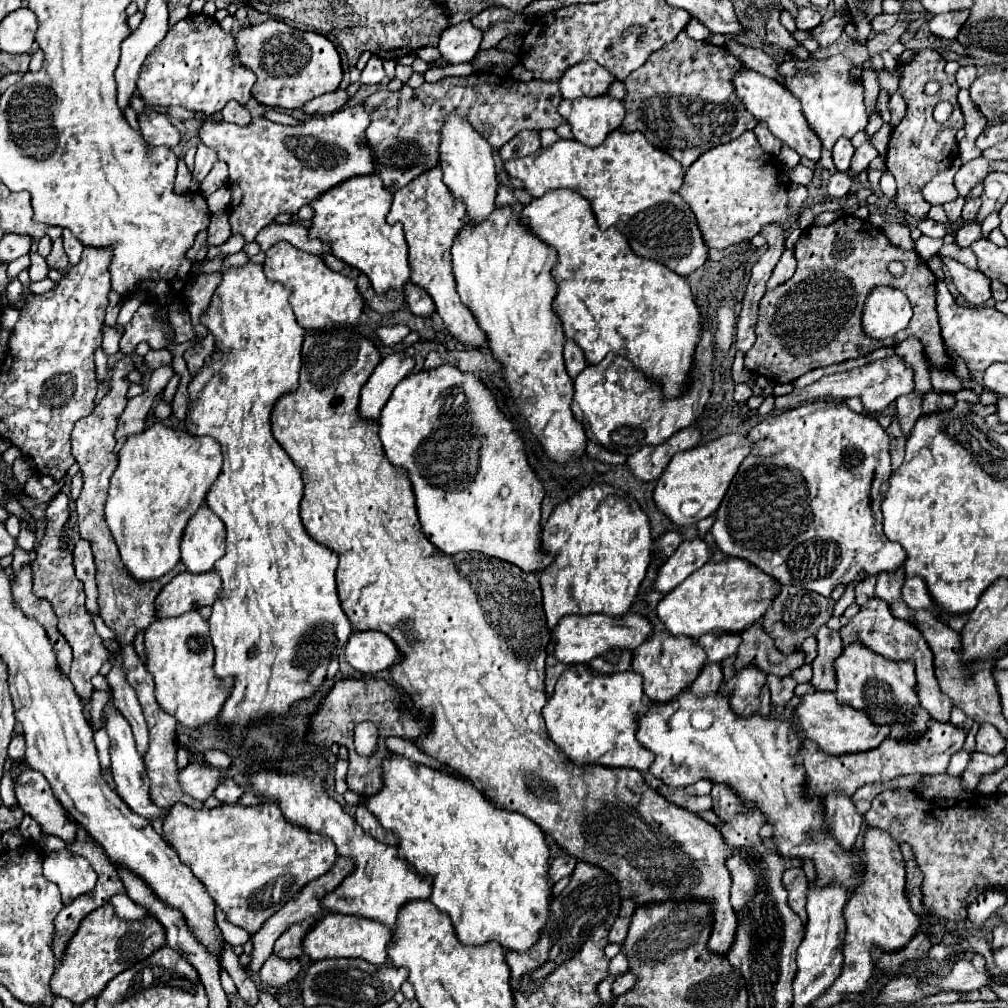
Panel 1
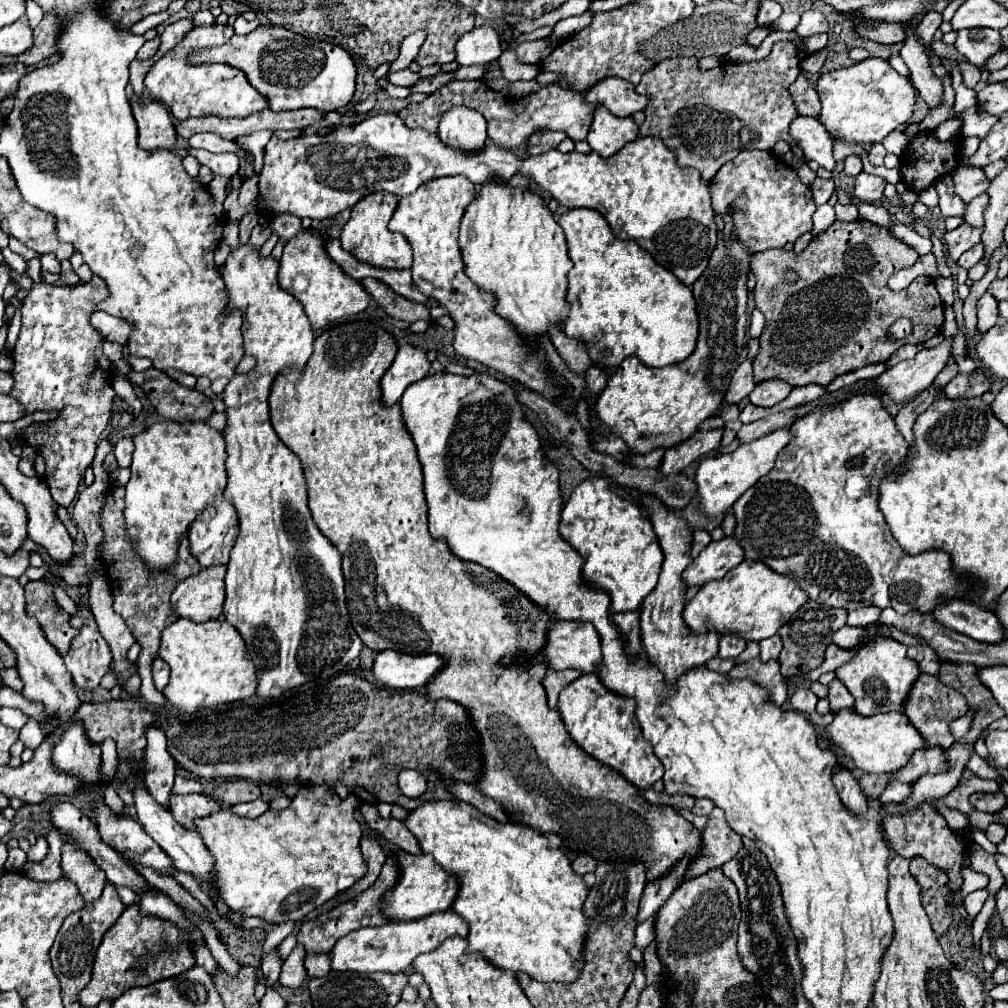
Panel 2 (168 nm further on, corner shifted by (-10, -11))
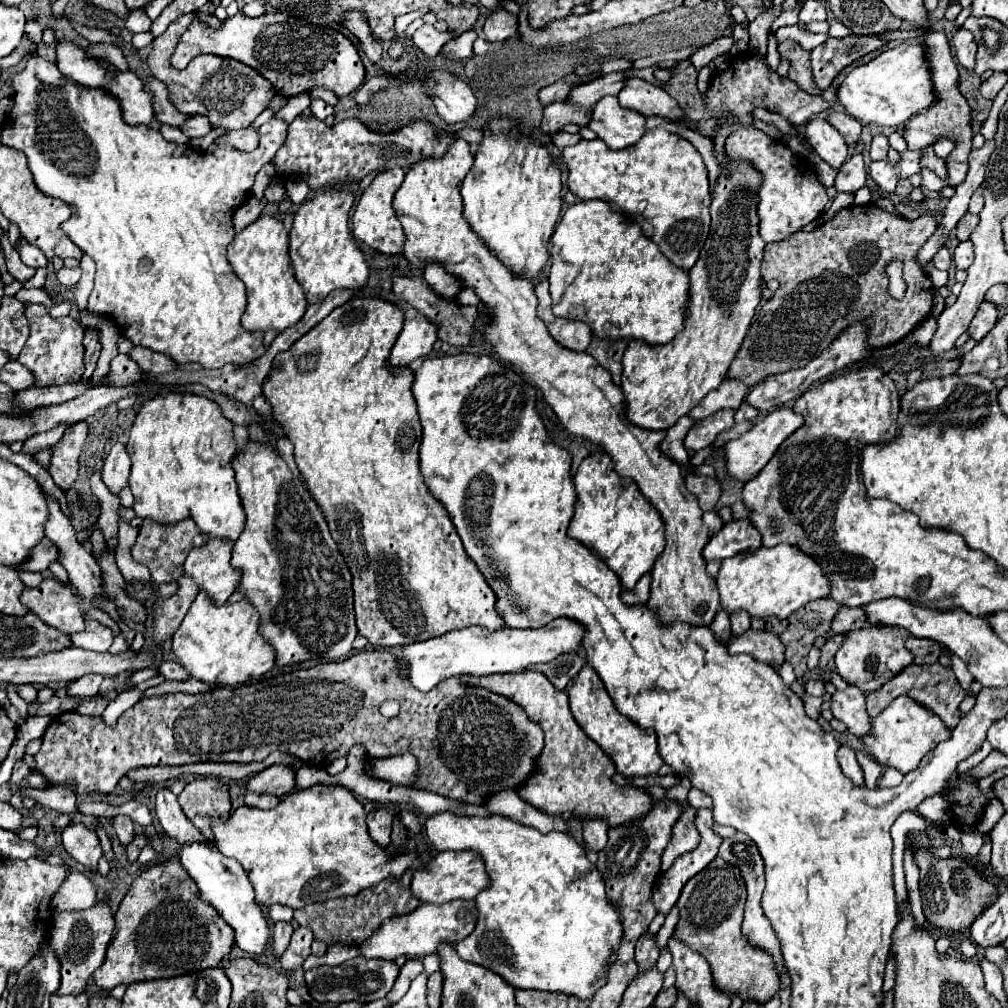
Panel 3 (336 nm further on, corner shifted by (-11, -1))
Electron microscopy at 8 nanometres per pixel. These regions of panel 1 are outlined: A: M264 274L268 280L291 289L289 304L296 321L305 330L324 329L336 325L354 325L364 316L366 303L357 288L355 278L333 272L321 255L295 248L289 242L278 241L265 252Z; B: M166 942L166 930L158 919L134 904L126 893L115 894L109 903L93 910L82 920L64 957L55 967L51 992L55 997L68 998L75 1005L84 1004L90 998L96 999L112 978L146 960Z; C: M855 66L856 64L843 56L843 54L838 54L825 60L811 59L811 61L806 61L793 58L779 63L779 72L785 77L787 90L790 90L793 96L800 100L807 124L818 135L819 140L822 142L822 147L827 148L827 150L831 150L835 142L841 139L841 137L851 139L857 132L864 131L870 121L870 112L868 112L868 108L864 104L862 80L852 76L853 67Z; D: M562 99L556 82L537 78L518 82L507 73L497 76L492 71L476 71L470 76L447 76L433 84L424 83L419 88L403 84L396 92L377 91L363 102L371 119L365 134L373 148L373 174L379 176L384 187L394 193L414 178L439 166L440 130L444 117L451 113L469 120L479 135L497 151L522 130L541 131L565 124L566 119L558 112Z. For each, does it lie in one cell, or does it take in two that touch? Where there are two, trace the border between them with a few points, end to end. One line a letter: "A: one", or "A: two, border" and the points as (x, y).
A: one
B: two, border (109, 903), (115, 913), (124, 919), (140, 919), (148, 915)
C: one
D: one

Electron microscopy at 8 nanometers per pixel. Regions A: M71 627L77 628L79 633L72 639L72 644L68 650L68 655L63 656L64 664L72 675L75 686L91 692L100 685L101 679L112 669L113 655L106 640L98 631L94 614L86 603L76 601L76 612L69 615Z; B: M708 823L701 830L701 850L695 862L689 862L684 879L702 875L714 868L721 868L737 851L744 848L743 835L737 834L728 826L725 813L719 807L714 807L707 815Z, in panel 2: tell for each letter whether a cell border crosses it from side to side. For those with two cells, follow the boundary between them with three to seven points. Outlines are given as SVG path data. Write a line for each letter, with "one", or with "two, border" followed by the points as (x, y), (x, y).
A: one
B: one

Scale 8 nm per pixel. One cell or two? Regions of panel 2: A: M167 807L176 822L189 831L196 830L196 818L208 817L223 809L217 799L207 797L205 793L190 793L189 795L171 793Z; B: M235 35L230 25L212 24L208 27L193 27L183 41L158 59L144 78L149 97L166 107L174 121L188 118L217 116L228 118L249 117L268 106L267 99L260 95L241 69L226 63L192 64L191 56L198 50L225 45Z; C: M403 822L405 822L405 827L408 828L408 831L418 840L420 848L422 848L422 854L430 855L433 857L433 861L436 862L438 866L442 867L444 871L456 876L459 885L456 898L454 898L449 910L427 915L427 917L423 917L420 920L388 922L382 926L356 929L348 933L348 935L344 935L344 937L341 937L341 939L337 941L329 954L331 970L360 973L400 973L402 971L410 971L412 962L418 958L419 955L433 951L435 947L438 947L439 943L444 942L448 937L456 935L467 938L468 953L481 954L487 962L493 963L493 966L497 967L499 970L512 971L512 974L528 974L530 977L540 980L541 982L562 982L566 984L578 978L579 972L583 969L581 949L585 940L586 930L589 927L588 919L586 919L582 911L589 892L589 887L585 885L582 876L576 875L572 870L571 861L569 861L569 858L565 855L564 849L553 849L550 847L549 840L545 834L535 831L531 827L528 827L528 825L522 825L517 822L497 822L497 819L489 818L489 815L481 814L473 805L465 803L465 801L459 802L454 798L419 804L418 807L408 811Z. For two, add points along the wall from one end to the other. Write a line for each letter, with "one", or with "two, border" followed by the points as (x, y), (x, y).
A: one
B: one
C: two, border (449, 910), (453, 910), (465, 921), (468, 928), (467, 937)

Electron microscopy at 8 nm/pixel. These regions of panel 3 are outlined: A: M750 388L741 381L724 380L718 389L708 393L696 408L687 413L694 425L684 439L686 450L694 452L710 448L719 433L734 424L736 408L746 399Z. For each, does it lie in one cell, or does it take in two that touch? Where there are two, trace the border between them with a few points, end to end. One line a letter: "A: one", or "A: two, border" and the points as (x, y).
A: two, border (734, 409), (732, 407), (720, 408), (701, 420), (694, 422)

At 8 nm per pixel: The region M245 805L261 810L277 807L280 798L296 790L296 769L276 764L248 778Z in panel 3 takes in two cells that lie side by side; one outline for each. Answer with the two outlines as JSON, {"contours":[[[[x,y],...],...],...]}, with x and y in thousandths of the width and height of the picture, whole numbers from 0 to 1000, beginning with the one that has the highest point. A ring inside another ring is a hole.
{"contours":[[[[274,758],[246,772],[246,786],[265,787],[275,792],[288,789],[294,784],[294,763]]],[[[245,786],[242,794],[243,799],[259,804],[269,804],[275,801],[275,798],[278,796],[278,792],[275,792],[273,789],[255,786]]]]}

